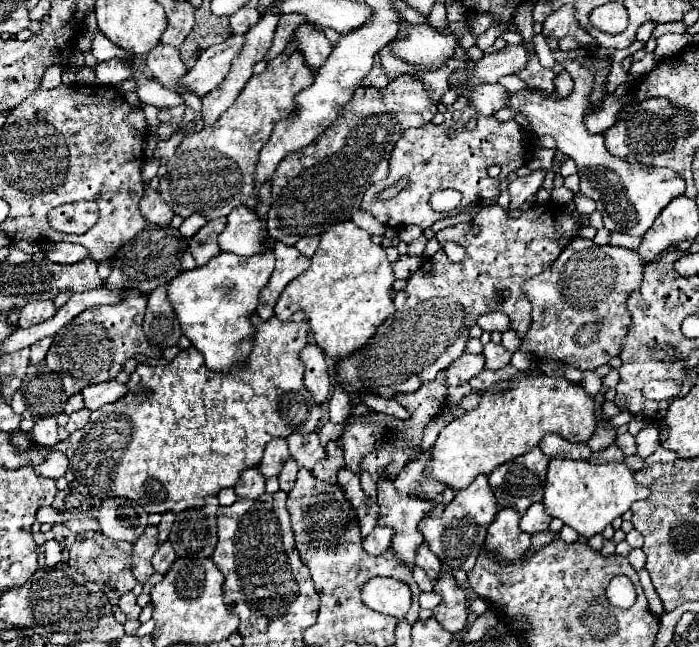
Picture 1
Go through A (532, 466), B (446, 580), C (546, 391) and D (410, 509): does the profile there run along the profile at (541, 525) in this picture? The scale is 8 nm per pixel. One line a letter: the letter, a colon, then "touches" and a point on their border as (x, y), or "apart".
A: touches (530, 506)
B: apart
C: apart
D: apart

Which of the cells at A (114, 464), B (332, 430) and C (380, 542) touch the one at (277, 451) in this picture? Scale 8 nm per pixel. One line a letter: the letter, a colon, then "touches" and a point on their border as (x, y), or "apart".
A: touches (267, 444)
B: apart
C: apart

